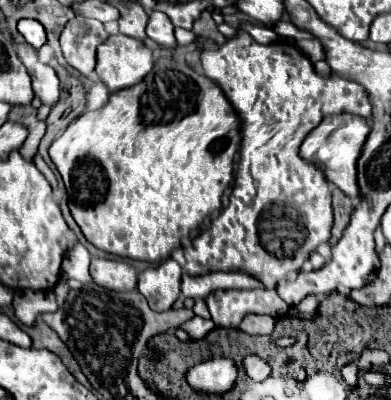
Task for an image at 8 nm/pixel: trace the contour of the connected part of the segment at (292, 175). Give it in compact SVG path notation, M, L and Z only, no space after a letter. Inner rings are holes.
M239 30L233 40L227 40L221 46L207 38L201 38L201 44L203 74L221 86L237 110L243 122L243 142L229 206L213 219L209 230L201 232L183 250L187 260L185 270L191 276L203 276L219 270L245 272L265 286L245 290L245 300L231 300L231 304L225 298L225 290L209 294L207 308L215 326L237 328L247 314L283 316L289 310L289 304L279 298L275 290L277 282L303 266L315 250L315 240L331 238L331 188L325 174L301 158L301 142L325 116L331 114L349 112L369 120L371 104L367 90L361 84L343 80L334 72L327 78L319 76L313 62L291 42L259 44L247 32ZM289 206L299 212L301 220L305 220L307 236L299 236L303 228L295 226L295 212L291 212ZM285 216L289 220L287 226L291 228L285 228Z

